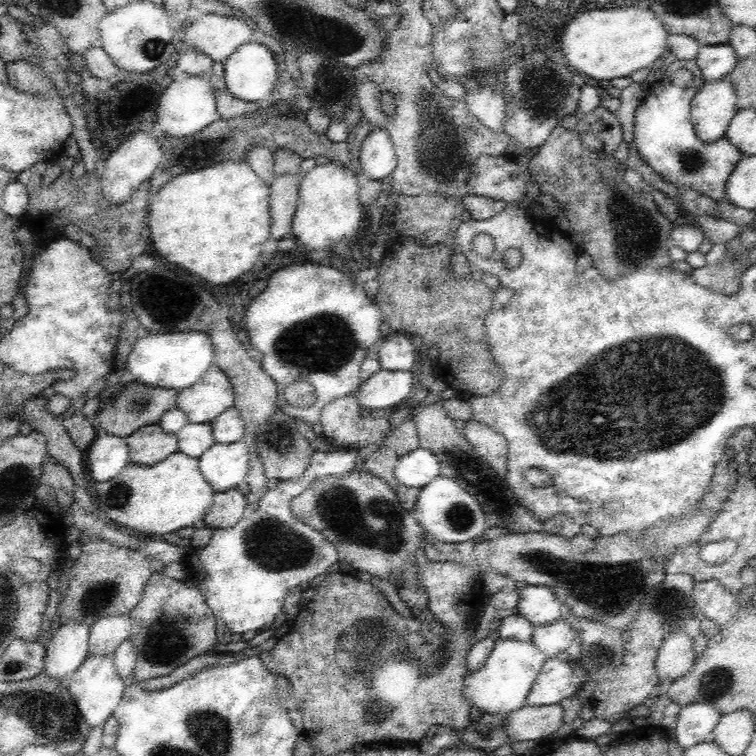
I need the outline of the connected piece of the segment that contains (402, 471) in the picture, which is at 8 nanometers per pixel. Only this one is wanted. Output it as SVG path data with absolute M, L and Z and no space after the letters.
M418 447L399 457L394 467L398 485L422 488L439 475L440 462L433 452Z

